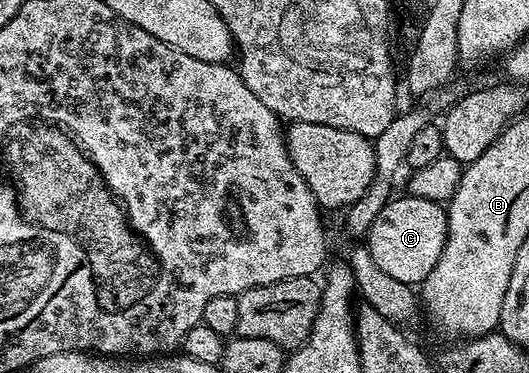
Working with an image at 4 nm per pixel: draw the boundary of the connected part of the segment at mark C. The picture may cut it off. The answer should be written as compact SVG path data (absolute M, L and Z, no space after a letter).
M402 194L384 204L367 235L367 247L371 258L383 270L399 282L420 286L443 253L448 236L448 214L438 201Z

